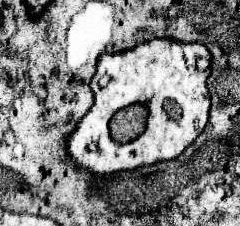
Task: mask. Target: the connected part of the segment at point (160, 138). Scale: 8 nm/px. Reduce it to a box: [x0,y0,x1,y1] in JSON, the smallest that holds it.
[67,38,211,174]

